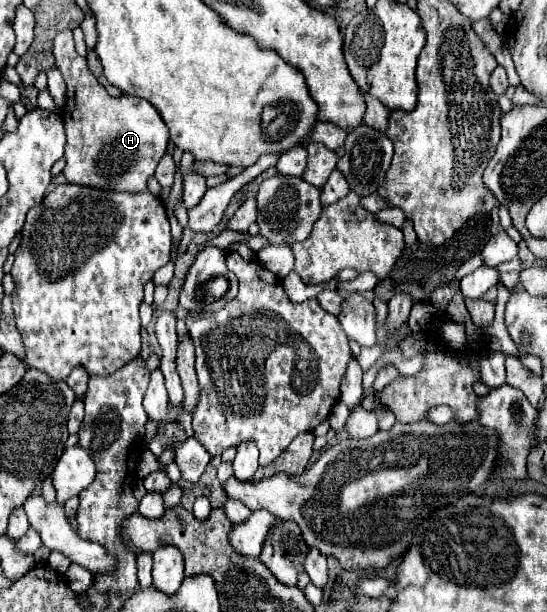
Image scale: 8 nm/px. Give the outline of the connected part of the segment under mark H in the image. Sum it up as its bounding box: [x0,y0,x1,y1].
[54,30,168,192]

